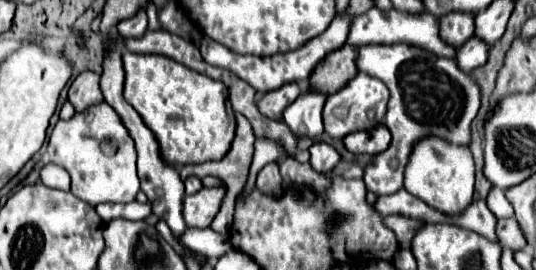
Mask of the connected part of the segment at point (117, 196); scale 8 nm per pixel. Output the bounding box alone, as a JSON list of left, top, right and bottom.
[48,102,140,206]

